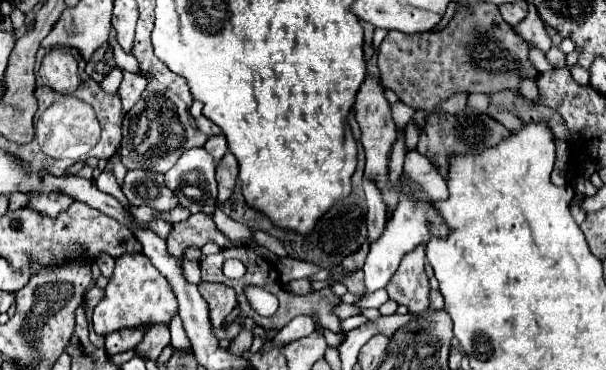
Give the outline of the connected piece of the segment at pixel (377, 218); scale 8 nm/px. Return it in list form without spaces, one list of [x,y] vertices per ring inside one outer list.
[[[364,181],[364,193],[366,193],[366,201],[368,201],[368,213],[366,213],[368,243],[374,243],[384,233],[386,207],[384,207],[382,195],[378,193],[378,189],[370,181]]]

